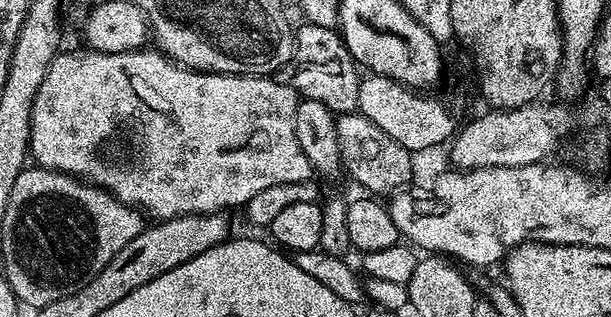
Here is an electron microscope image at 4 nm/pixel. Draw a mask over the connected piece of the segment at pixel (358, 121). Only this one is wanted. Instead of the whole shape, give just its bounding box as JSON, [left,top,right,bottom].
[336,112,413,195]

